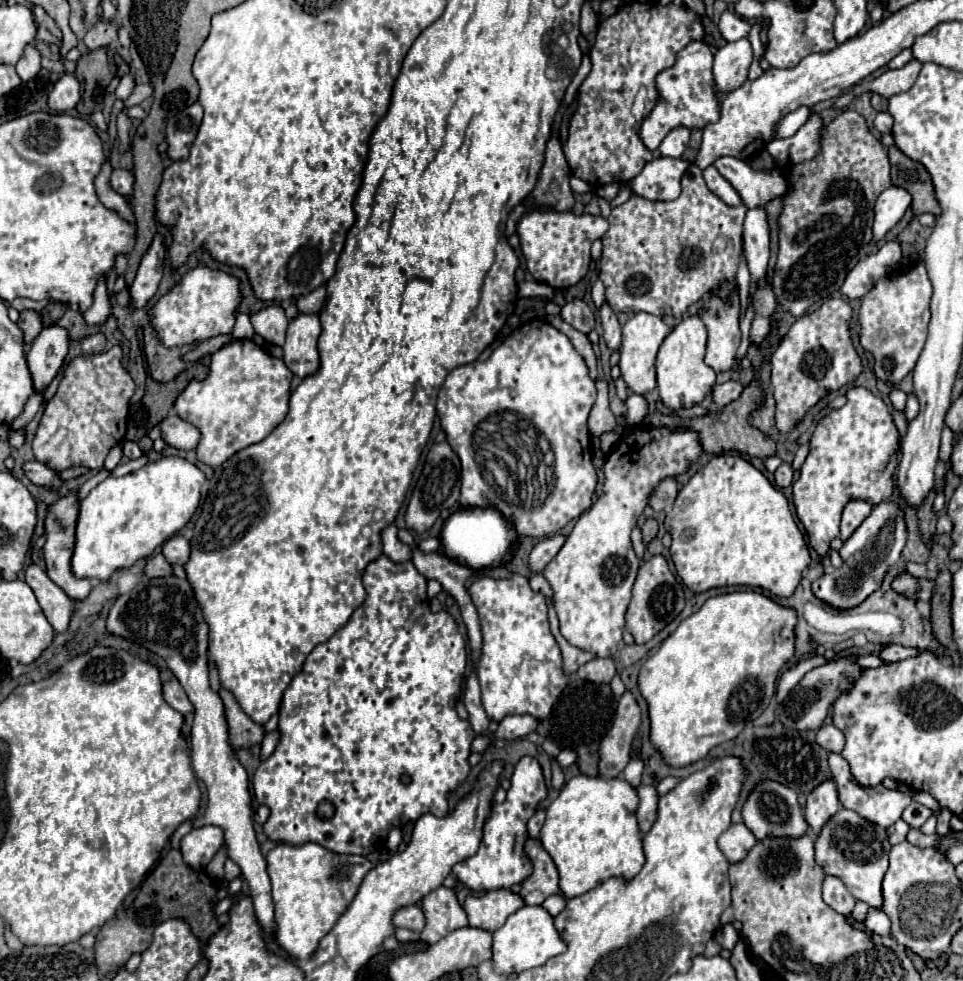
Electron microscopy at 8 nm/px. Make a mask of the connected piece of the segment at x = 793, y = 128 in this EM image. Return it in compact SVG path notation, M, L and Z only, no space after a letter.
M808 108L786 114L786 116L778 122L778 126L776 126L776 130L774 130L772 140L776 140L776 138L790 138L790 136L794 136L794 134L800 130L800 126L808 120L808 116L810 116L810 110L808 110Z

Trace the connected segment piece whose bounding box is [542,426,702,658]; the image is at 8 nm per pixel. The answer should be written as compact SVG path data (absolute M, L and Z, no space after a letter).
M636 426L636 430L624 434L612 450L604 464L604 494L578 518L566 544L542 572L554 590L552 602L560 620L560 632L572 646L592 652L598 658L616 654L622 642L632 584L640 568L640 560L632 550L630 532L646 508L652 488L662 478L686 472L700 454L702 448L696 432L644 426Z

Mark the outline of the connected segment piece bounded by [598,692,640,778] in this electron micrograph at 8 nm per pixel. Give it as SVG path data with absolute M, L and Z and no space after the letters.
M626 692L616 708L616 720L598 748L600 778L618 778L624 772L630 760L630 748L638 726L640 726L640 708L632 698L632 694Z

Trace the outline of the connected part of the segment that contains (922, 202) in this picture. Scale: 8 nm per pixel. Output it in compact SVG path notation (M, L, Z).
M896 146L888 148L888 158L890 158L892 184L906 188L912 196L912 214L920 216L924 212L930 212L938 216L940 206L936 204L932 192L932 180L926 168L920 162L912 162L910 158L906 158Z

